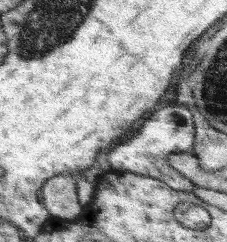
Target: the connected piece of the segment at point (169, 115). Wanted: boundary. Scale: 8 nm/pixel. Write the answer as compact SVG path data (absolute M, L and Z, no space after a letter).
M178 103L177 105L166 105L166 107L158 109L154 115L150 115L134 137L125 140L122 145L108 150L109 165L119 172L132 172L158 178L174 189L190 192L195 185L185 174L178 173L178 170L169 164L168 157L175 153L192 151L194 142L195 125L188 108Z

